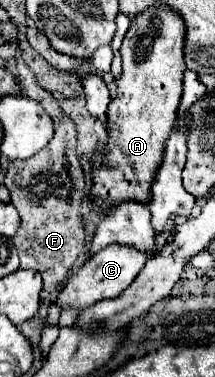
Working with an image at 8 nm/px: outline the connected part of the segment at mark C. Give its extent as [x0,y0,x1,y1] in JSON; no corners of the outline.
[55,244,151,310]

